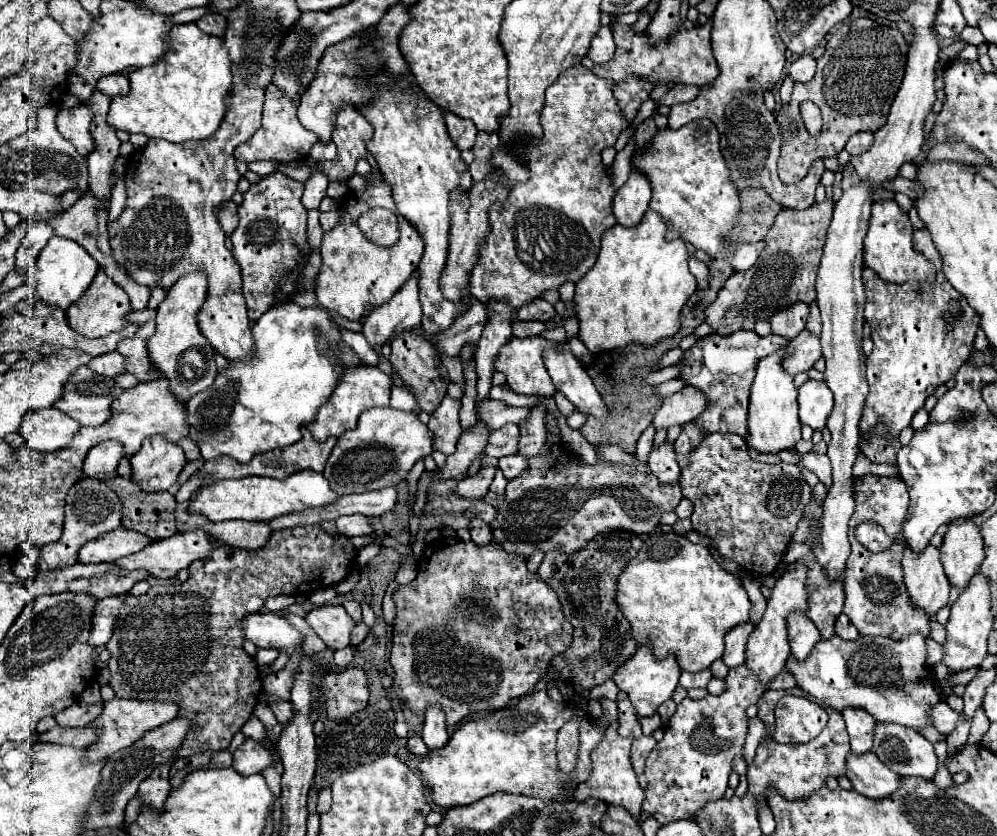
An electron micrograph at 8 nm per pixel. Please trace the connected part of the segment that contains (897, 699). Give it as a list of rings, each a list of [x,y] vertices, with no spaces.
[[[911,634],[897,642],[885,636],[859,636],[855,642],[843,642],[839,636],[833,636],[831,640],[817,642],[807,662],[789,658],[787,668],[799,682],[799,688],[825,706],[839,712],[847,708],[863,708],[877,722],[923,730],[933,726],[931,708],[941,700],[931,668],[927,666],[925,640],[923,634]]]

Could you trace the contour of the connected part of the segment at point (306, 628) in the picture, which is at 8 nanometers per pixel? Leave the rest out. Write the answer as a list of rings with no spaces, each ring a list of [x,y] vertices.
[[[286,613],[283,616],[303,634],[303,650],[305,650],[307,654],[317,654],[327,649],[327,646],[317,634],[315,634],[304,618],[291,613]]]

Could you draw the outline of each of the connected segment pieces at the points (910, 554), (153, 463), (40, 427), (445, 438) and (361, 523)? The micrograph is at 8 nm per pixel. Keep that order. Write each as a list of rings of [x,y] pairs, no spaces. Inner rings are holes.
[[[929,544],[919,554],[911,548],[905,548],[901,564],[911,602],[929,614],[937,614],[937,610],[947,604],[951,590],[949,580],[943,572],[939,548]]]
[[[157,434],[143,442],[141,450],[129,458],[133,468],[133,480],[143,490],[167,490],[175,484],[179,472],[187,464],[183,448]]]
[[[57,408],[31,410],[21,424],[21,436],[31,444],[31,448],[55,452],[67,448],[79,430],[79,422],[69,418]]]
[[[445,396],[441,404],[435,408],[435,412],[429,418],[429,430],[433,432],[433,448],[451,454],[455,450],[455,444],[461,436],[461,426],[459,426],[459,410],[461,402],[453,400],[451,396]]]
[[[351,514],[351,516],[339,516],[335,520],[339,534],[351,534],[351,536],[367,536],[371,534],[371,526],[367,526],[367,518],[363,514]]]

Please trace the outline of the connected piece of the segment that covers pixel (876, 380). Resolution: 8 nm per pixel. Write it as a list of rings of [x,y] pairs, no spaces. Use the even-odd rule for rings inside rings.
[[[921,228],[921,230],[915,230],[915,234],[913,234],[913,242],[915,242],[915,248],[919,250],[919,252],[923,252],[927,258],[931,258],[931,262],[935,262],[937,264],[937,284],[935,284],[935,288],[931,288],[931,290],[915,290],[915,288],[911,288],[909,284],[903,284],[903,286],[899,286],[899,284],[887,284],[887,282],[883,282],[871,268],[863,268],[863,284],[865,284],[865,290],[867,290],[867,302],[865,302],[865,320],[867,320],[867,324],[871,324],[871,328],[873,328],[873,332],[871,332],[871,340],[873,340],[873,352],[871,352],[871,356],[867,358],[867,382],[869,382],[869,396],[867,396],[867,400],[865,400],[865,410],[863,410],[863,418],[861,418],[861,436],[863,438],[867,438],[869,436],[869,432],[877,426],[877,424],[883,424],[887,430],[889,430],[889,434],[891,436],[899,436],[901,434],[901,430],[903,428],[907,428],[907,426],[911,426],[911,418],[913,418],[913,414],[925,404],[925,400],[927,400],[927,396],[929,394],[933,394],[935,392],[935,388],[937,386],[941,386],[941,384],[945,384],[949,378],[953,378],[955,376],[955,370],[961,366],[961,364],[965,364],[967,360],[969,360],[969,356],[971,356],[971,352],[973,352],[973,340],[975,340],[975,334],[977,334],[977,330],[979,330],[979,316],[977,316],[977,312],[969,306],[969,302],[949,284],[949,280],[945,278],[945,274],[943,274],[943,260],[941,260],[941,256],[939,256],[939,252],[937,252],[937,246],[933,244],[933,240],[931,236],[929,236],[929,230],[927,228]]]

